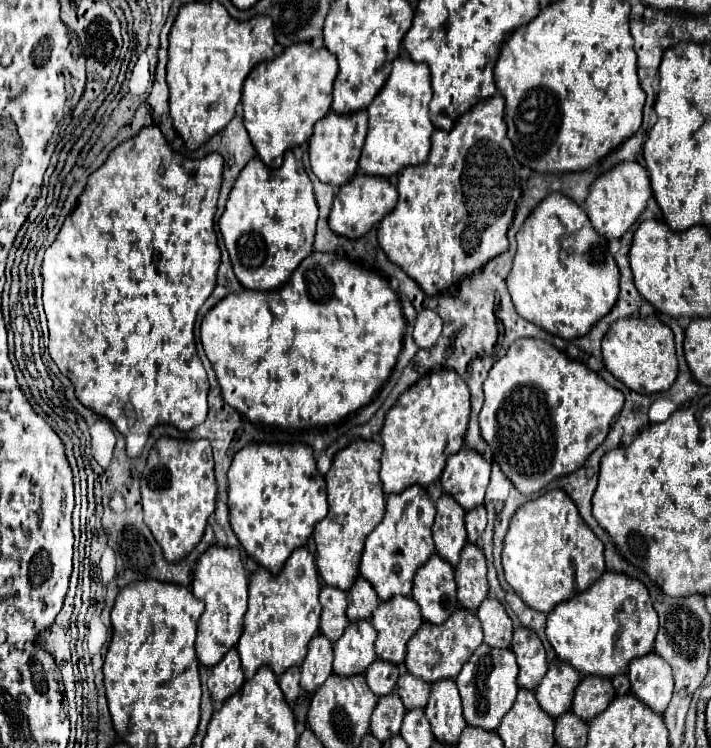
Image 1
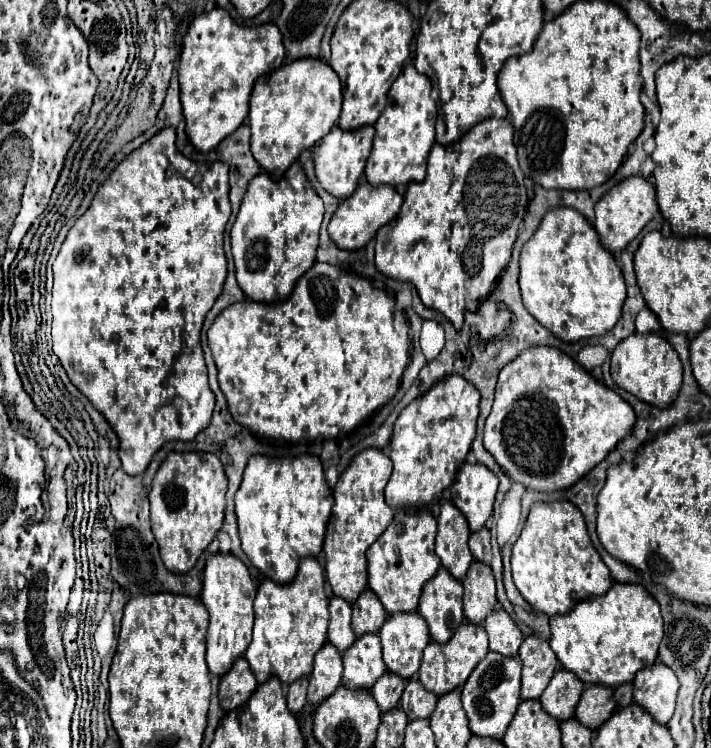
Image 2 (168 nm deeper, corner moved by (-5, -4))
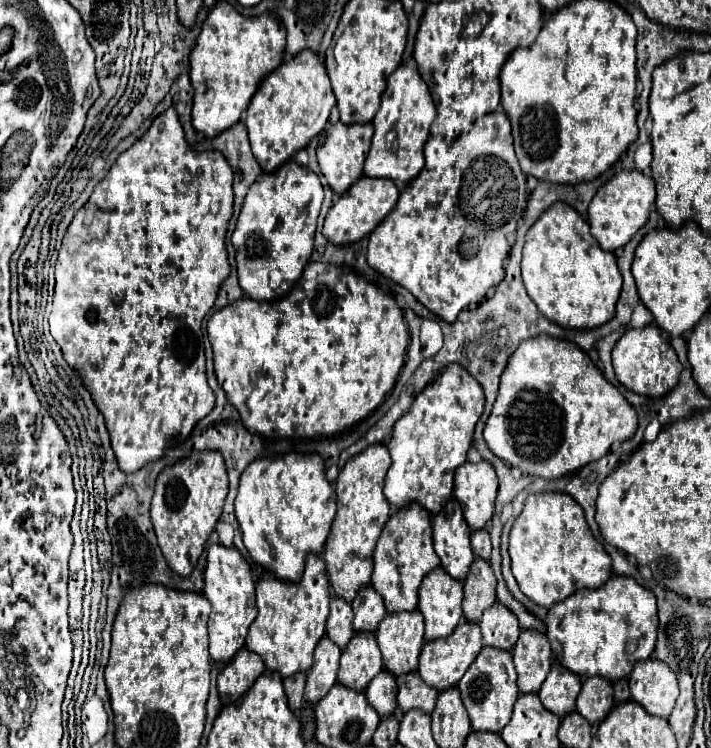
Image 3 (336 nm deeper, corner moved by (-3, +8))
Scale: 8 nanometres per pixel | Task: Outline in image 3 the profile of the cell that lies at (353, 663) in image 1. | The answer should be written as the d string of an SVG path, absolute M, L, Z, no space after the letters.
M358 632L350 640L350 644L342 650L338 684L352 688L356 692L364 692L368 682L384 670L380 648L376 636L372 632Z

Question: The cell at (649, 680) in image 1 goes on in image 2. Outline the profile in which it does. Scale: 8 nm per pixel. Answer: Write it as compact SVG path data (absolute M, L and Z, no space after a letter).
M656 662L652 668L644 668L636 674L634 678L634 702L644 706L660 724L668 724L668 720L674 714L674 706L676 706L676 694L678 694L678 678L672 672L672 668Z

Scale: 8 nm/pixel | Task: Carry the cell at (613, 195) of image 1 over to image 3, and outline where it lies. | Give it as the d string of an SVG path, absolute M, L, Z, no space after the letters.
M640 170L618 172L608 184L604 184L598 190L598 194L590 202L588 222L592 228L592 236L608 252L622 248L648 222L654 198L656 198L656 192L654 192L652 176L646 176Z

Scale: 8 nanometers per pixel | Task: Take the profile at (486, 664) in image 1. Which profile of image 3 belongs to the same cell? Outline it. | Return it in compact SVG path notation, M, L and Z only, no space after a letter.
M484 646L474 664L466 670L464 678L458 684L464 706L470 714L470 724L472 730L478 732L502 732L502 728L510 722L512 716L512 706L518 698L518 686L516 686L516 670L514 670L514 660L512 652L508 650L498 650Z

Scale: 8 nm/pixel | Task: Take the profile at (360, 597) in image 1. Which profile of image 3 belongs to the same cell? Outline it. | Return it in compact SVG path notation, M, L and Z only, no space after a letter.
M366 586L356 594L356 598L352 600L352 608L356 632L374 632L382 622L382 616L386 616L382 596L372 586Z

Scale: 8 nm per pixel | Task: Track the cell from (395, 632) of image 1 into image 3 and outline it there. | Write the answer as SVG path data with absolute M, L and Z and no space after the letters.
M394 612L384 616L376 630L386 672L400 676L416 670L424 646L424 616L414 612Z

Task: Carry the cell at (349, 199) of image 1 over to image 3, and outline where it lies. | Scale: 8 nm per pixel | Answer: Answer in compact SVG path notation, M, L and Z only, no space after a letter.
M362 176L348 192L344 192L334 202L334 206L330 208L330 212L324 220L322 234L324 234L324 238L328 238L328 242L332 242L336 246L346 246L346 244L358 242L364 236L368 236L386 218L386 214L394 208L396 202L398 202L398 188L392 180Z

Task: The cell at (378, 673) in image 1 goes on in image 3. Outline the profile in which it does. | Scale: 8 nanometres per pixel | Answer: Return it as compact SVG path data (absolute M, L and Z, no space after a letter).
M382 670L376 678L372 678L372 682L366 688L366 698L370 702L370 706L384 718L384 716L392 716L396 712L396 694L398 694L398 686L396 680L390 672Z

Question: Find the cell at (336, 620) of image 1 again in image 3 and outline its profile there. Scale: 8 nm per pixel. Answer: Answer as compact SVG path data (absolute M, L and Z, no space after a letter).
M334 596L330 600L330 616L326 622L326 636L330 640L334 640L340 648L346 648L346 644L354 636L352 618L354 618L352 606L346 600Z

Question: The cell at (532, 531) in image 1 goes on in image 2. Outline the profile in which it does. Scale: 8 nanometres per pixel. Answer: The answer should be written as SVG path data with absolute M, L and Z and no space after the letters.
M568 502L532 504L522 534L512 546L512 578L524 600L546 616L566 614L580 600L602 596L612 586L610 572L592 546L584 516Z

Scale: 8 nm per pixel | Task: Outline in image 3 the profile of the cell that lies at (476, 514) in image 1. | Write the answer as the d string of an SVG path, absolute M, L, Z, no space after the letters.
M478 530L478 532L472 532L472 550L478 558L484 558L484 560L490 560L490 536L486 530Z

